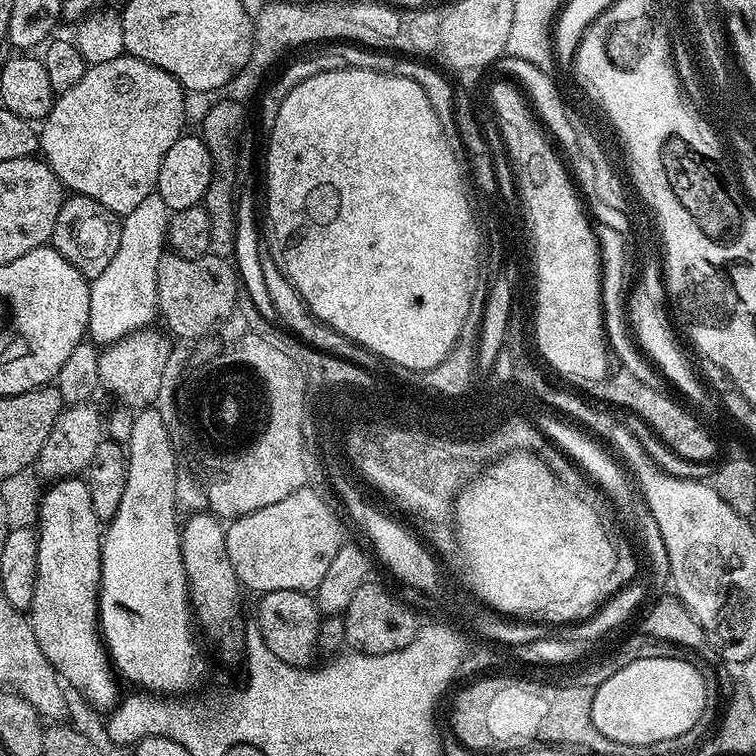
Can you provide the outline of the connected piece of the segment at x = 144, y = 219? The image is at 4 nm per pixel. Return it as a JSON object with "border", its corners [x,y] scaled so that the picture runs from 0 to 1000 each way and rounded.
{"border":[[[201,255],[160,290],[156,331],[135,362],[118,374],[116,442],[123,454],[132,458],[153,454],[175,439],[197,433],[208,422],[208,354],[221,321],[225,286],[213,259]]]}

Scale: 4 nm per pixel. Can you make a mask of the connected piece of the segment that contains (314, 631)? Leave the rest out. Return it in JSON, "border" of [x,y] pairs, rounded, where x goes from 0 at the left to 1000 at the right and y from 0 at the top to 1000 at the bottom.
{"border":[[[362,780],[348,784],[339,799],[337,835],[347,849],[373,876],[399,884],[414,877],[413,866],[419,866],[419,847],[426,821],[426,812],[419,808],[414,790],[394,780]]]}

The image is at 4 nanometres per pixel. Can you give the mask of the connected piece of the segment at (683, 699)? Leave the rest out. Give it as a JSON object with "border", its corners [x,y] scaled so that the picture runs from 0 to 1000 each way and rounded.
{"border":[[[849,870],[823,882],[786,911],[780,950],[791,971],[799,971],[807,976],[807,981],[828,987],[860,987],[865,981],[894,976],[923,955],[918,939],[926,937],[930,914],[931,901],[923,897],[918,880],[901,877],[897,870]]]}

